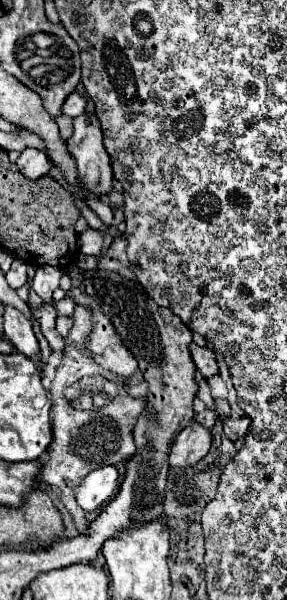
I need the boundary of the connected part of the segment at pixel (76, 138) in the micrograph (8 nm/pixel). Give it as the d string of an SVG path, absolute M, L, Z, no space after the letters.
M94 112L74 118L74 134L68 138L68 150L78 162L80 184L96 196L112 190L112 166L102 144L100 122Z

